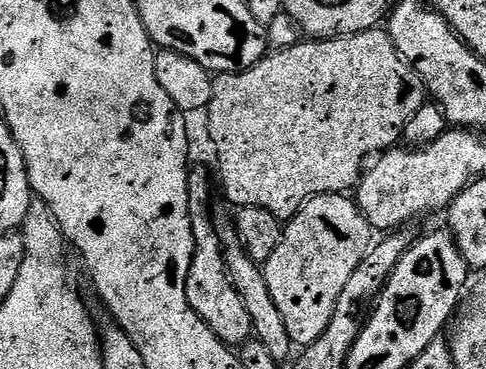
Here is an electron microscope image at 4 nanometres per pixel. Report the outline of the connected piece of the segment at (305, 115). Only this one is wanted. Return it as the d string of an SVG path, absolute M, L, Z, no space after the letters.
M382 28L344 38L300 40L286 50L267 53L243 74L217 75L208 115L227 200L234 208L255 206L289 220L318 194L353 191L364 173L366 158L397 147L408 120L427 98L420 76L399 56Z

